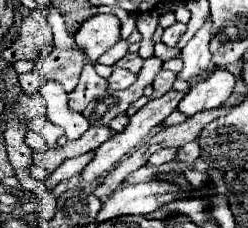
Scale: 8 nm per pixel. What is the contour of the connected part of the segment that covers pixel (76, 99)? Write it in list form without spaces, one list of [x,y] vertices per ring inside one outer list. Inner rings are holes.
[[[88,62],[82,68],[78,86],[68,94],[70,108],[76,110],[76,112],[82,112],[92,100],[102,96],[102,92],[106,92],[106,90],[108,90],[108,80],[106,78],[98,78],[94,66]]]

